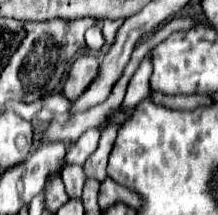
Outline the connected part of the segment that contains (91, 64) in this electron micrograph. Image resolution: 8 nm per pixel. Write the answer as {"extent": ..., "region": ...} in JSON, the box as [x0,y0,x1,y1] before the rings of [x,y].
{"extent":[63,53,99,101],"region":[[[83,53],[81,57],[77,57],[69,69],[67,81],[63,85],[63,95],[69,101],[75,101],[85,89],[87,85],[93,81],[93,77],[97,75],[99,69],[99,59],[91,53]]]}

